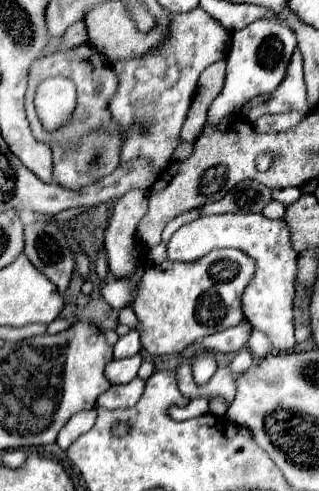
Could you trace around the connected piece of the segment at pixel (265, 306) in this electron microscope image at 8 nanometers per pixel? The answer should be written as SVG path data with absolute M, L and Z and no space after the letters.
M262 214L200 216L198 220L188 222L174 232L166 252L168 260L194 262L214 248L236 248L256 262L256 274L242 294L244 316L256 330L264 332L270 338L276 350L290 350L296 344L292 322L296 252L290 246L290 234L288 226L284 226L284 220L268 220Z

